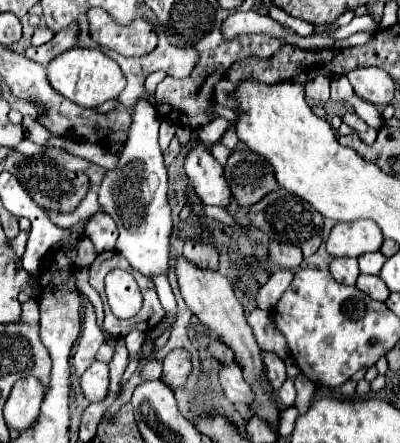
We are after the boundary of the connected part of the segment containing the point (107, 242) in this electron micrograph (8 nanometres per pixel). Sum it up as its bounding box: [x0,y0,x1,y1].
[84,212,118,252]

